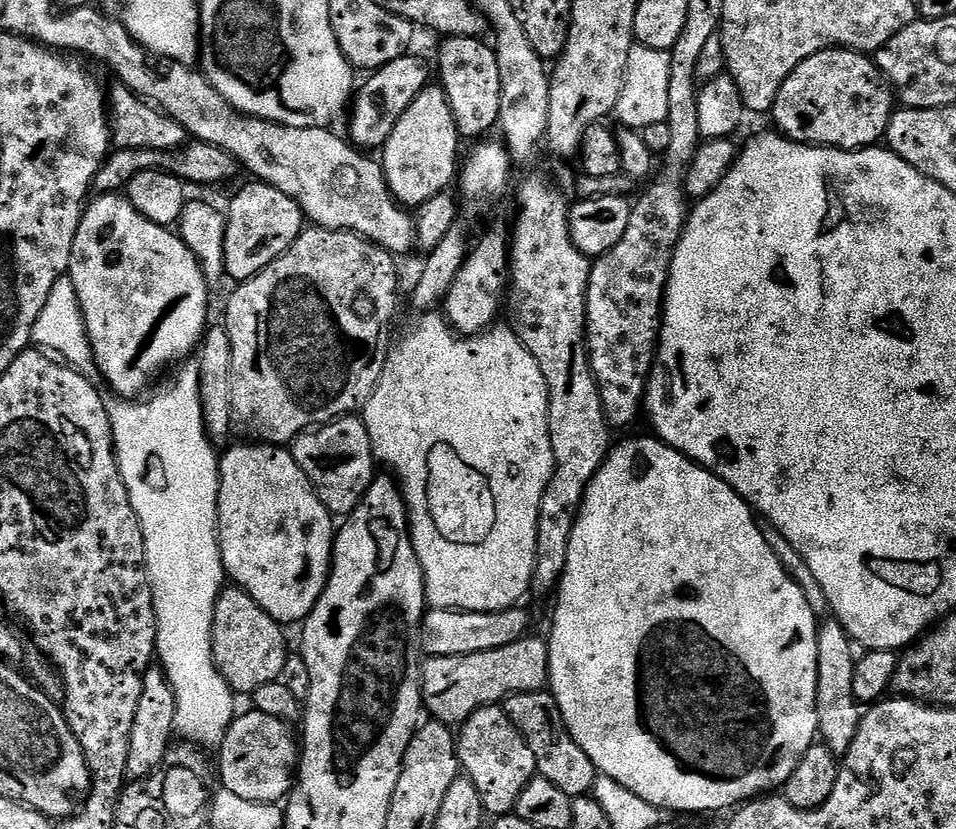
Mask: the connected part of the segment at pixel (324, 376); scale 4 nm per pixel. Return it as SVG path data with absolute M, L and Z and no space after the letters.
M308 226L278 259L270 262L270 266L266 266L254 278L233 287L236 289L228 300L228 313L222 320L222 326L230 334L232 351L232 426L237 433L240 431L244 435L241 437L252 442L288 446L313 426L329 424L332 420L359 413L366 407L384 372L384 363L388 361L390 341L393 339L392 319L396 316L396 260L397 257L393 253L371 244L365 236L360 236L357 232L338 232L334 228Z

